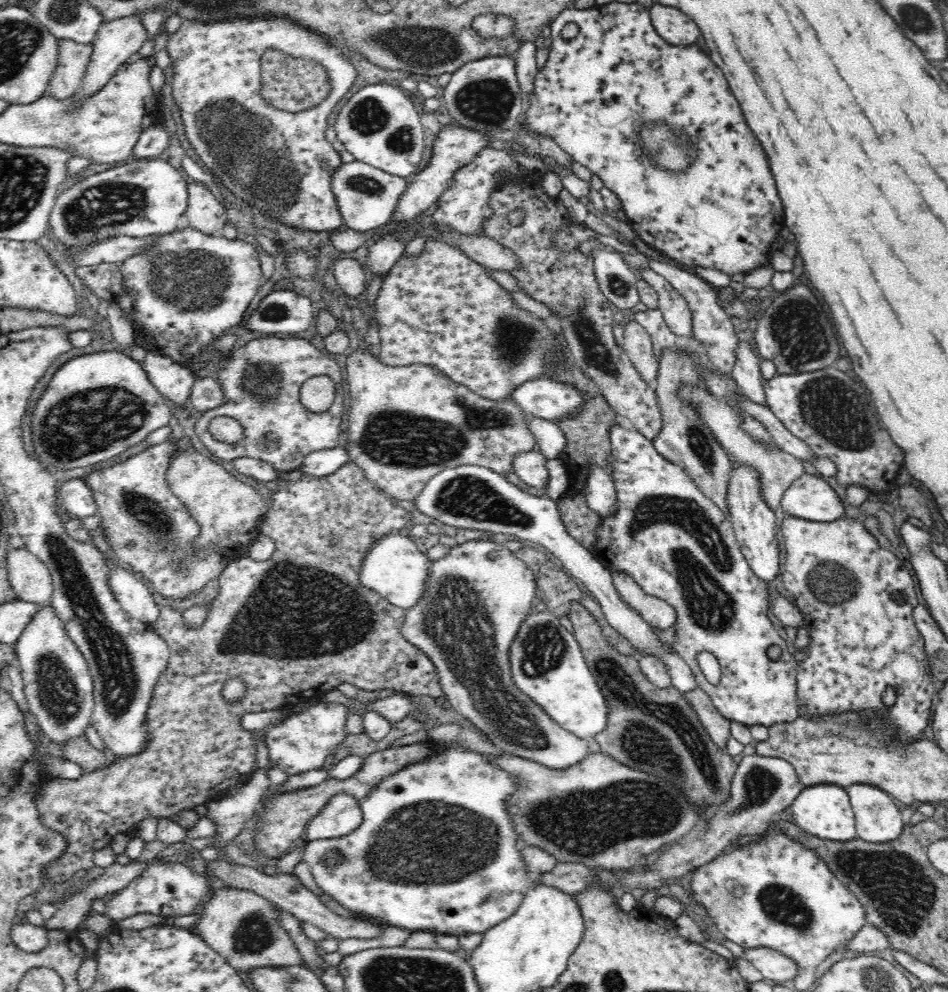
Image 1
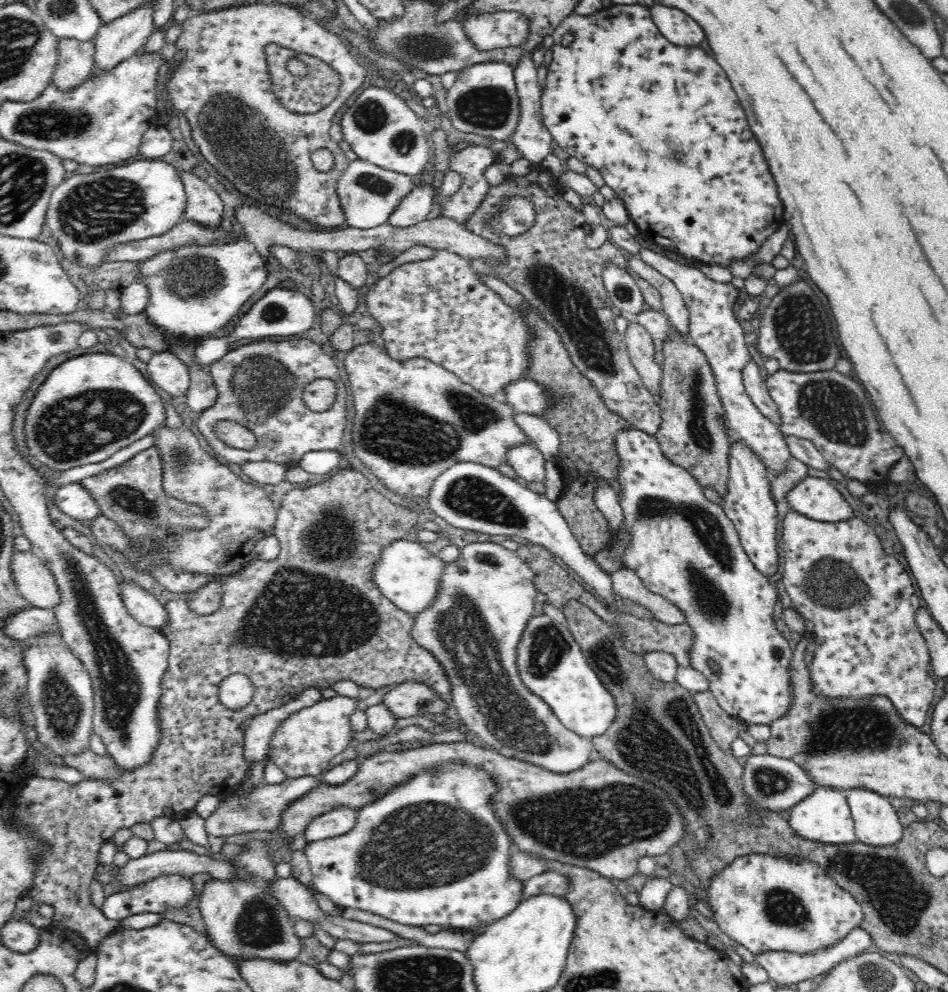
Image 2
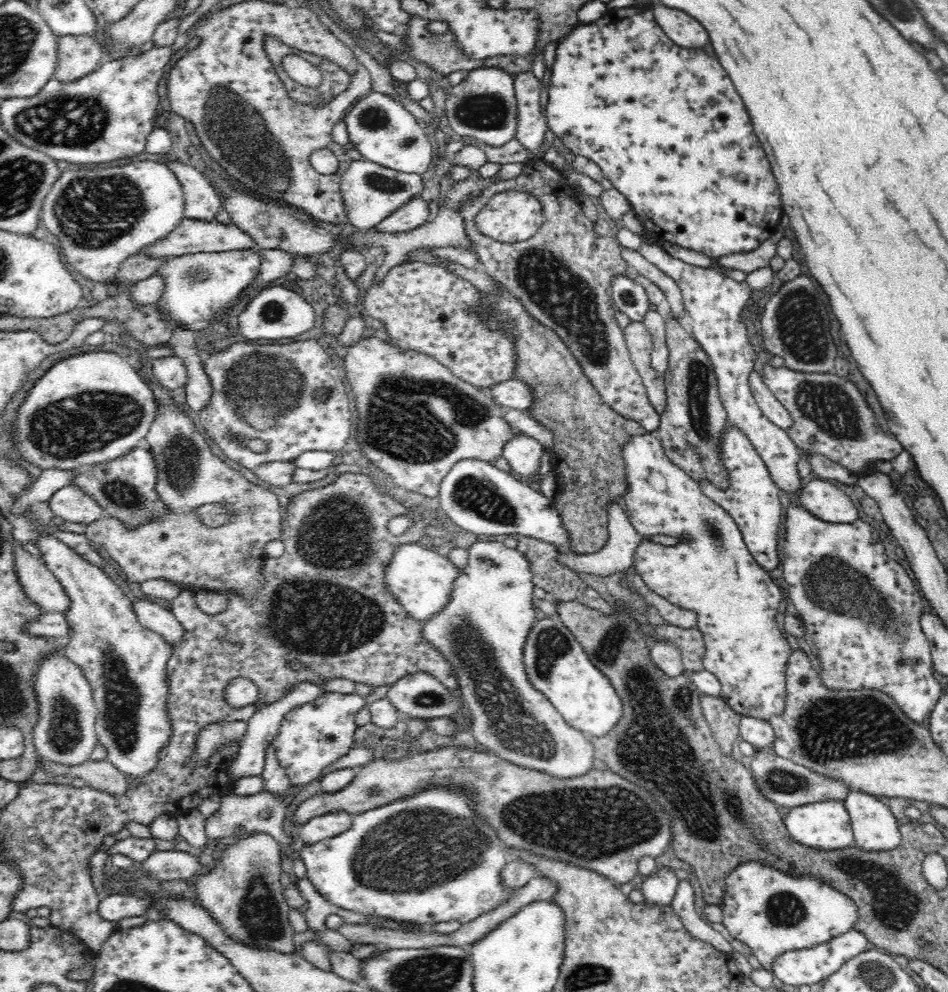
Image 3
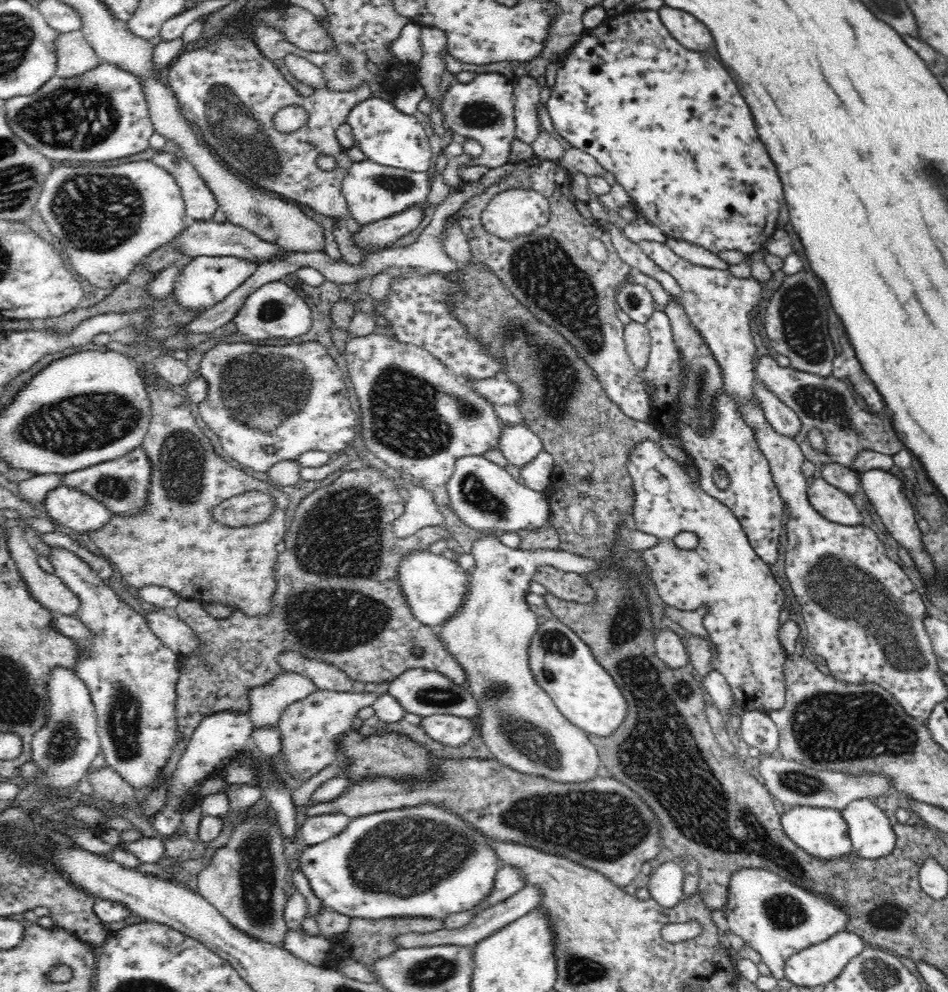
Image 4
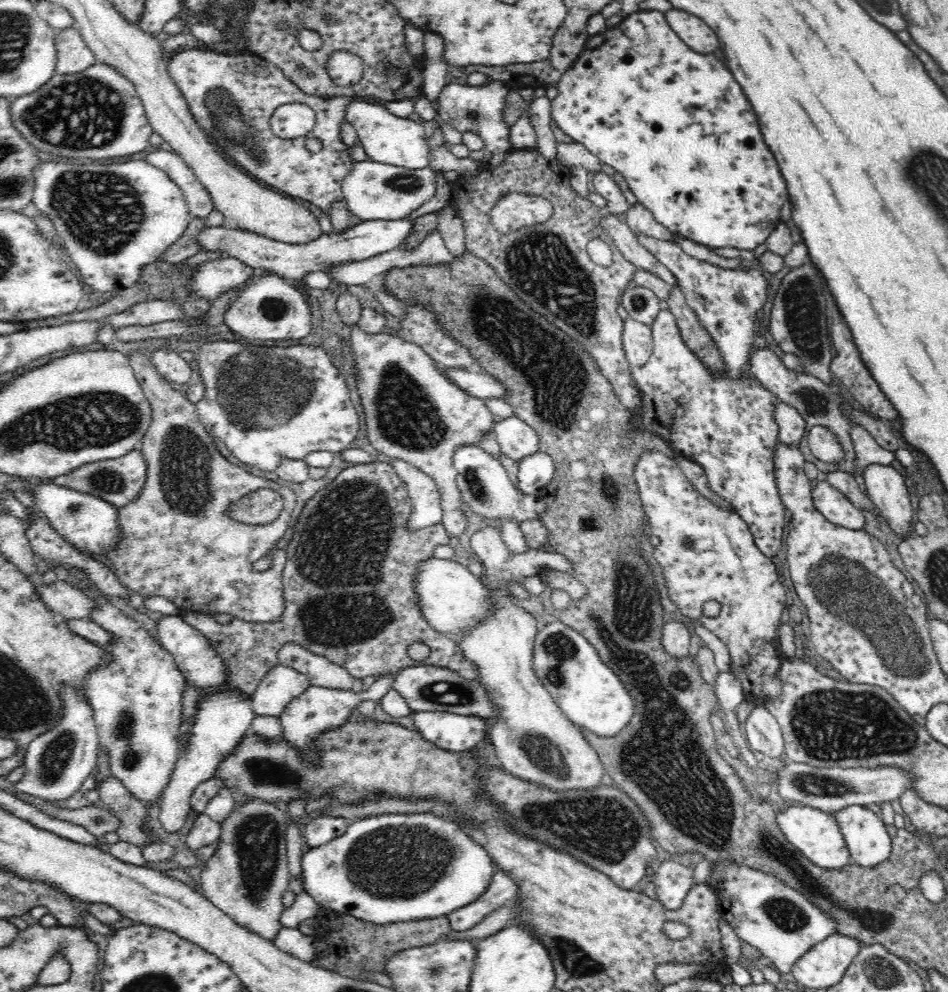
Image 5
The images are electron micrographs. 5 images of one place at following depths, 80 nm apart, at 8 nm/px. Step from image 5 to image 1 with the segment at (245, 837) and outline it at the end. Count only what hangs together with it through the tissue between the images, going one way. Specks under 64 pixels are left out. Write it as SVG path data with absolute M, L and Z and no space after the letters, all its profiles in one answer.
M248 889L212 891L210 898L204 902L199 923L194 927L202 940L224 957L232 968L240 972L251 973L254 969L304 964L301 954L292 943L292 939L282 929L278 921L274 904L263 896Z

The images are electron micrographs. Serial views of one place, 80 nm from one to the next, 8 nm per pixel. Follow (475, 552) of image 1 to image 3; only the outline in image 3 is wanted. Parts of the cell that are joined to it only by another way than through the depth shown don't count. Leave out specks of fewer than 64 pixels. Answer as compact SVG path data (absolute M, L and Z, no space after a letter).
M476 541L466 548L466 551L468 562L462 570L459 569L460 575L452 584L450 600L442 611L421 622L423 626L420 633L452 667L457 690L461 693L462 706L470 716L472 736L486 746L488 751L512 764L541 770L558 778L574 778L586 774L594 766L592 762L595 748L592 738L568 726L548 697L530 685L524 671L522 648L528 632L537 622L533 604L535 585L531 565L523 554L503 546L498 541Z

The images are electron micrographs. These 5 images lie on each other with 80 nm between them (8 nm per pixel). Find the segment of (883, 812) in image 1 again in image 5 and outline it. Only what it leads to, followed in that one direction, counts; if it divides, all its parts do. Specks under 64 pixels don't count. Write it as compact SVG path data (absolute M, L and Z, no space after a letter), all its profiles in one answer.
M852 804L833 813L842 829L851 863L870 868L892 853L892 835L883 819L861 804Z

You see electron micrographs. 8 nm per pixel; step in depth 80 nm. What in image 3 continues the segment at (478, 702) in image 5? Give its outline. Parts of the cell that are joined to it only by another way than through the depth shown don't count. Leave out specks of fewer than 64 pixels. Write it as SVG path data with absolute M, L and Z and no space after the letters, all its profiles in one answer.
M417 672L408 675L402 680L398 680L391 686L387 693L387 699L402 714L403 718L426 718L435 719L450 716L462 708L458 690L445 688L436 678L429 676L428 673Z

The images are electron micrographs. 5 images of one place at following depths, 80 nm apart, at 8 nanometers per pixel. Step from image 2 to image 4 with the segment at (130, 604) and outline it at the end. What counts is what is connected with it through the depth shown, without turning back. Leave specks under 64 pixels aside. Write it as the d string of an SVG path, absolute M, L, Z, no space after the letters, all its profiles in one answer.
M145 610L145 613L143 618L147 626L160 637L164 646L171 648L178 657L190 656L192 650L196 651L196 635L192 634L192 629L180 618L172 618L160 610Z

